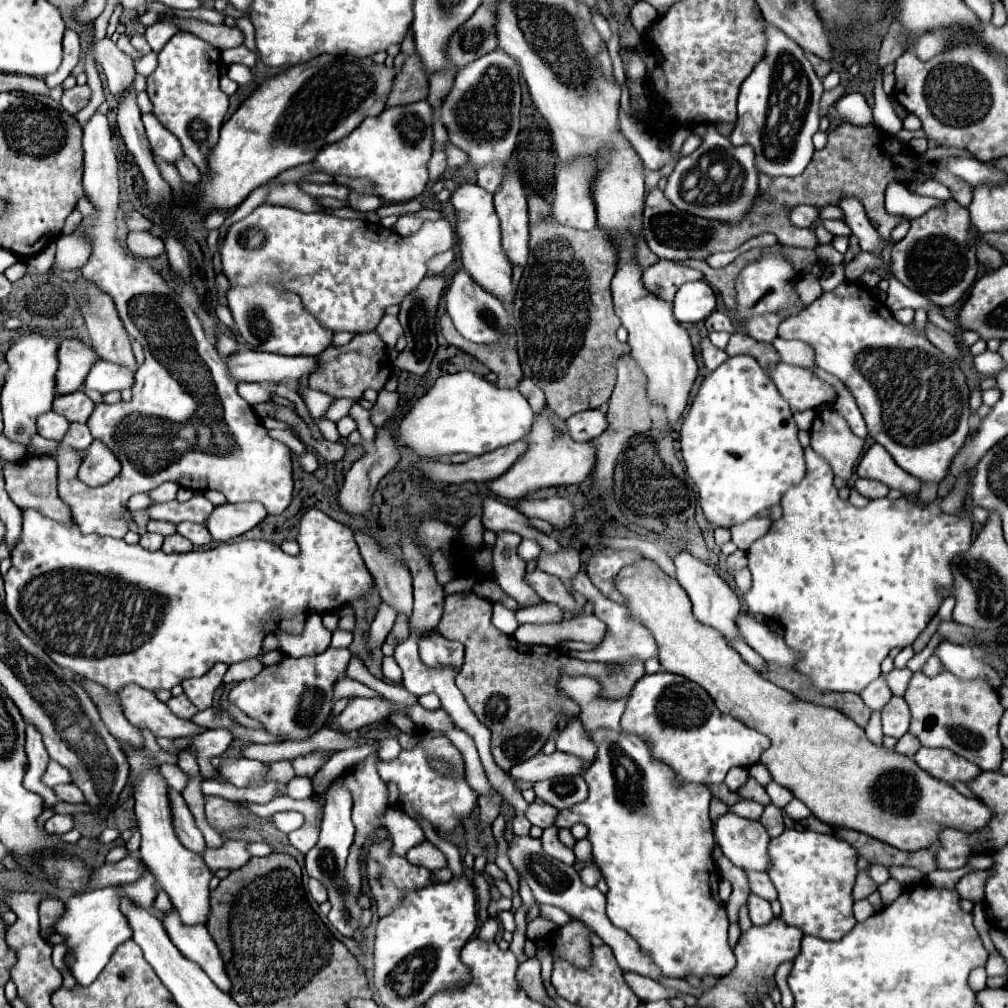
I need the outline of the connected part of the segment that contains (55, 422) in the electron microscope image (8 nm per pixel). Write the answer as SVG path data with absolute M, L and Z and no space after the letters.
M48 411L48 413L42 413L38 419L36 419L36 429L42 437L46 439L54 439L54 441L62 441L64 433L68 431L68 421L54 413L54 411Z

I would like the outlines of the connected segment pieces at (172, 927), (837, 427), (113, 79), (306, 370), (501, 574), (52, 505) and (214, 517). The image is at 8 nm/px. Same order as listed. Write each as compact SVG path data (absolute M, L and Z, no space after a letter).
M170 911L166 915L160 917L162 925L166 929L166 933L170 935L172 943L178 947L178 951L194 961L196 965L200 965L200 969L226 993L230 995L232 991L232 981L226 973L226 965L222 961L222 955L218 951L218 945L214 943L214 939L210 937L208 929L204 925L196 925L196 927L188 927L184 923L180 923L180 917Z
M820 411L812 423L810 429L812 437L812 449L816 449L828 463L832 465L832 471L848 481L852 475L852 469L862 455L864 439L856 437L846 419L838 411Z
M102 39L96 45L90 45L88 53L102 65L106 79L108 79L108 89L110 93L120 99L134 83L136 71L134 71L134 59L122 53L112 39Z
M240 351L230 357L228 369L232 377L248 383L252 381L280 383L284 379L300 381L302 377L308 377L318 369L318 357L308 357L308 355L286 357L286 355L262 353L262 351Z
M512 531L496 533L496 543L492 547L492 571L490 579L494 579L504 593L514 597L520 605L540 605L542 599L524 583L526 561L516 553L522 537Z
M46 455L42 457L26 457L20 463L10 463L2 461L2 471L4 471L4 483L6 483L6 493L10 499L20 507L20 509L36 509L42 515L64 523L64 525L74 525L72 511L68 505L60 499L56 485L58 485L58 463L56 459L50 459Z
M226 503L212 511L206 527L214 541L230 541L256 527L266 515L262 503Z

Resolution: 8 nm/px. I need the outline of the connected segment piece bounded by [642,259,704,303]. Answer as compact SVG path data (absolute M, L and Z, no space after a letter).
M658 261L652 267L648 267L642 275L642 283L648 291L652 291L652 295L656 295L658 299L662 297L664 301L672 303L676 291L680 289L680 285L688 283L688 281L698 281L704 275L696 269L678 265L674 261Z

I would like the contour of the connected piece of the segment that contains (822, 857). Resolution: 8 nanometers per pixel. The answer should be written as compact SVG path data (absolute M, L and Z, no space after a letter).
M784 829L784 833L770 841L772 883L778 889L782 903L782 919L798 927L804 935L814 935L824 941L838 941L856 925L852 915L852 887L856 881L858 853L852 845L834 835L816 831Z

